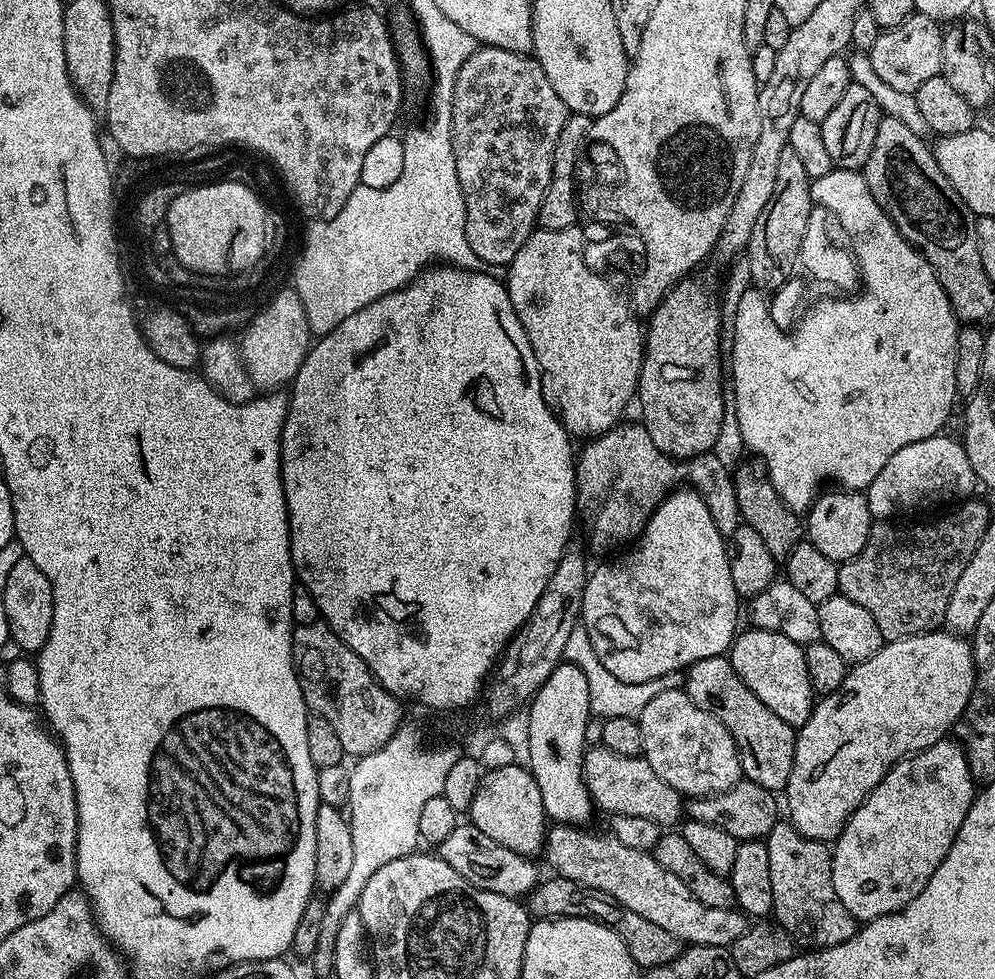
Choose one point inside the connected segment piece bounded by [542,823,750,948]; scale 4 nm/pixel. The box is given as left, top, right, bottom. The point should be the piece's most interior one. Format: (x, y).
(596, 859)

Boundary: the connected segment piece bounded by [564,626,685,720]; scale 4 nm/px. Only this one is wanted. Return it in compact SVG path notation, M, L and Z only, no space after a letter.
M577 626L570 634L570 639L566 641L564 660L578 667L585 674L587 685L589 686L591 715L601 717L604 720L609 720L610 718L638 718L642 714L642 710L646 710L646 705L653 698L658 698L658 694L662 694L662 690L683 689L684 687L684 672L671 672L662 678L654 678L641 684L624 682L616 678L599 661L598 654L595 653L594 645L590 640L590 634L583 626Z

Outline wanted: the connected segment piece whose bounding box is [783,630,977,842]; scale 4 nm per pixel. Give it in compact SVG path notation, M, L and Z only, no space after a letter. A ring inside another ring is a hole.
M947 630L885 642L874 658L851 665L842 686L815 701L810 718L796 733L794 766L783 791L788 796L790 823L811 840L835 841L854 810L897 762L934 746L955 729L970 702L976 673L971 643Z

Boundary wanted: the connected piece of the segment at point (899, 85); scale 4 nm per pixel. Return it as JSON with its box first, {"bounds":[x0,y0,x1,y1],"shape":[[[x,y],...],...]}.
{"bounds":[870,11,943,94],"shape":[[[913,11],[912,15],[906,18],[906,22],[881,31],[878,42],[874,42],[870,53],[874,72],[895,90],[915,94],[922,82],[941,75],[943,41],[941,25],[926,14]]]}

